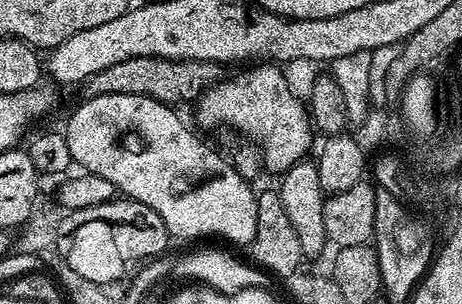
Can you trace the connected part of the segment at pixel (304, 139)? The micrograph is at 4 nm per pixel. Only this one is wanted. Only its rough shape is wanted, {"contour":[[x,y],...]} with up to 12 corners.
{"contour":[[275,64],[204,90],[195,118],[228,126],[282,172],[308,157],[313,123]]}

